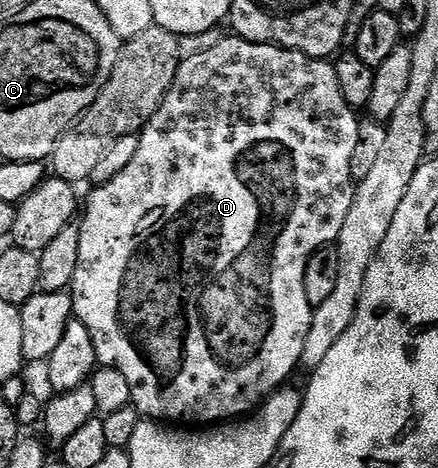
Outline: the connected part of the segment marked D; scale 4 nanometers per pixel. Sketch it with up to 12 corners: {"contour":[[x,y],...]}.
{"contour":[[185,55],[79,215],[71,294],[138,415],[301,367],[351,213],[329,59]]}

